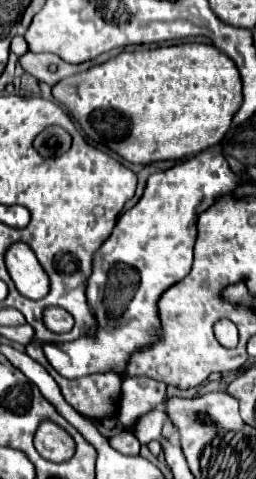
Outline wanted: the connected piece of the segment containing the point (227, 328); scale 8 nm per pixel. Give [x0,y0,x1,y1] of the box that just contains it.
[215,319,237,347]

